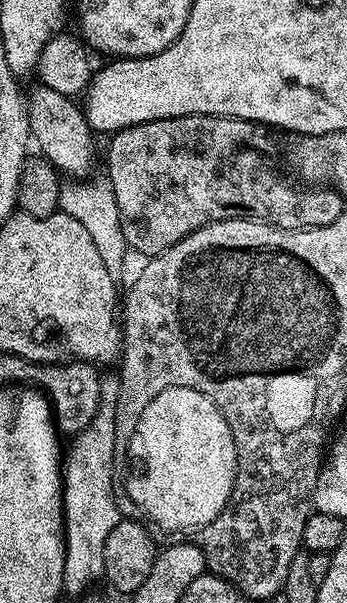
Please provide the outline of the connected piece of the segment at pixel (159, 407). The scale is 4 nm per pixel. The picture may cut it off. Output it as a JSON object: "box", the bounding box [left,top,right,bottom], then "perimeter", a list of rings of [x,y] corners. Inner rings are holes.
{"box":[128,386,237,531],"perimeter":[[[168,386],[146,405],[134,431],[146,465],[143,479],[128,484],[137,508],[166,531],[199,531],[208,526],[228,505],[237,473],[237,445],[220,408],[193,388]]]}

